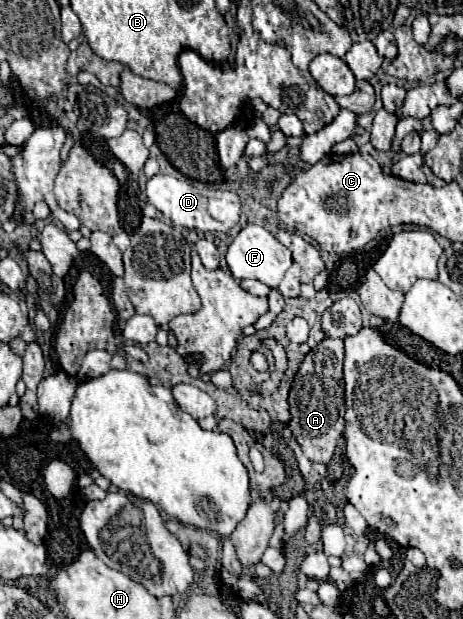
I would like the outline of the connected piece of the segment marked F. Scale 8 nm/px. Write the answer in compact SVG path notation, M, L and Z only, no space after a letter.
M247 224L239 232L239 236L231 242L227 250L227 264L229 264L233 278L237 280L253 278L253 280L267 284L269 288L277 288L279 282L283 280L283 274L293 264L293 259L291 252L271 232L267 232L265 228L259 228L257 224Z

